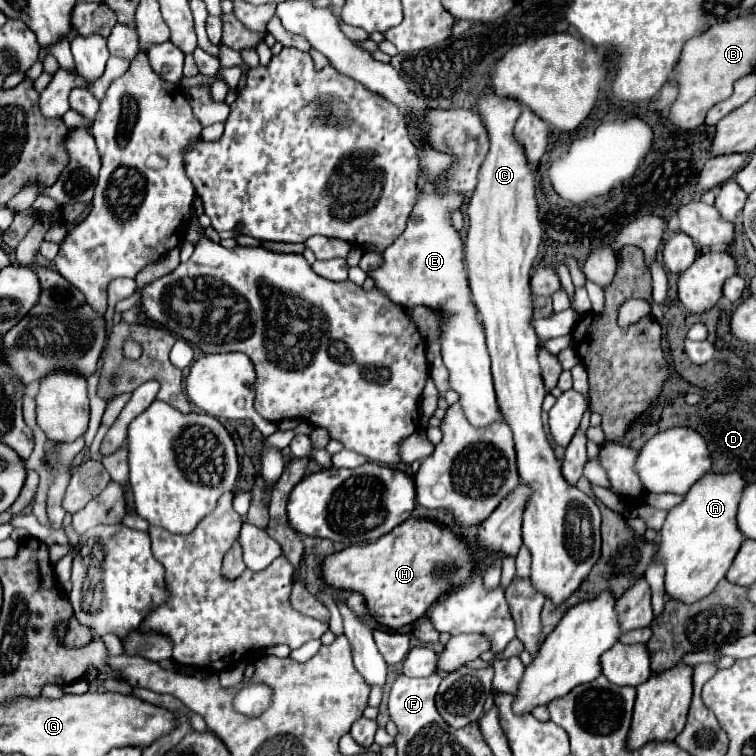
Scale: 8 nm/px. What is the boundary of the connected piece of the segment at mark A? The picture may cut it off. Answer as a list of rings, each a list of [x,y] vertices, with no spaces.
[[[706,474],[702,476],[684,502],[668,512],[658,534],[658,562],[664,564],[664,592],[678,602],[696,602],[708,596],[726,576],[744,536],[736,528],[736,510],[744,492],[740,474]]]

